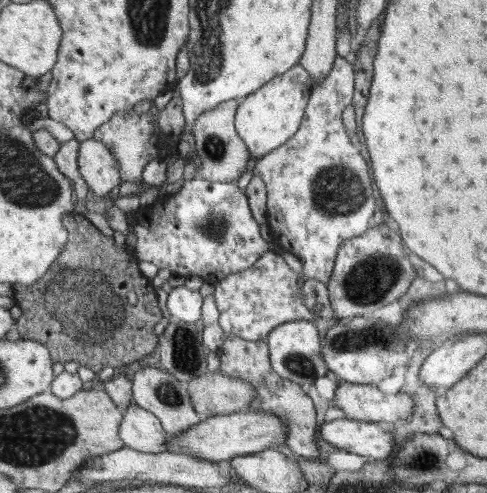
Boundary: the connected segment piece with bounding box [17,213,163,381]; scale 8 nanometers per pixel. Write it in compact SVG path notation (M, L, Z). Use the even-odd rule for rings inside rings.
M81 213L67 219L69 242L48 271L49 276L45 275L37 288L18 286L21 304L29 312L21 324L29 324L25 332L34 341L49 340L45 345L49 347L53 363L67 357L97 373L101 380L110 381L111 370L101 372L105 366L121 368L121 365L133 364L160 346L159 337L153 333L163 318L157 288L141 272L134 251L129 253L124 245L116 247L113 237L105 236Z

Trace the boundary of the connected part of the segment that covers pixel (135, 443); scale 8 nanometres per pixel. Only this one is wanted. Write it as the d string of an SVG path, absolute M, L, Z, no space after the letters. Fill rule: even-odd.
M137 404L131 405L124 413L120 435L127 447L139 452L159 454L169 451L169 437L161 420Z

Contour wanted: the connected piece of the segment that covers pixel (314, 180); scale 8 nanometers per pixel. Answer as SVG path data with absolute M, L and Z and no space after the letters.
M338 55L332 72L319 87L313 89L300 130L280 148L256 159L254 174L266 182L268 190L268 225L275 242L302 261L301 281L315 278L328 284L336 265L341 243L369 231L369 222L377 210L377 198L371 178L371 166L365 163L354 138L349 138L343 124L343 110L353 102L356 73L347 58Z

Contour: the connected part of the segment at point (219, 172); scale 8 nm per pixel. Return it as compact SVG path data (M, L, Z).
M240 100L221 102L217 108L203 112L203 115L195 122L195 130L192 133L195 136L196 154L201 158L201 165L194 172L194 178L236 183L243 176L249 164L249 158L253 155L236 128L236 114L240 102Z

